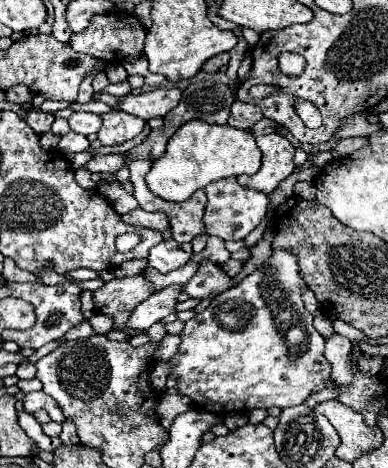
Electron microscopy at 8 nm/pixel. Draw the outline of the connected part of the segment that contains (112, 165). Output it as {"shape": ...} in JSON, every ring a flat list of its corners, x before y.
{"shape":[[94,155,88,163,86,169,92,173,116,173,122,165,126,165,124,155]]}

